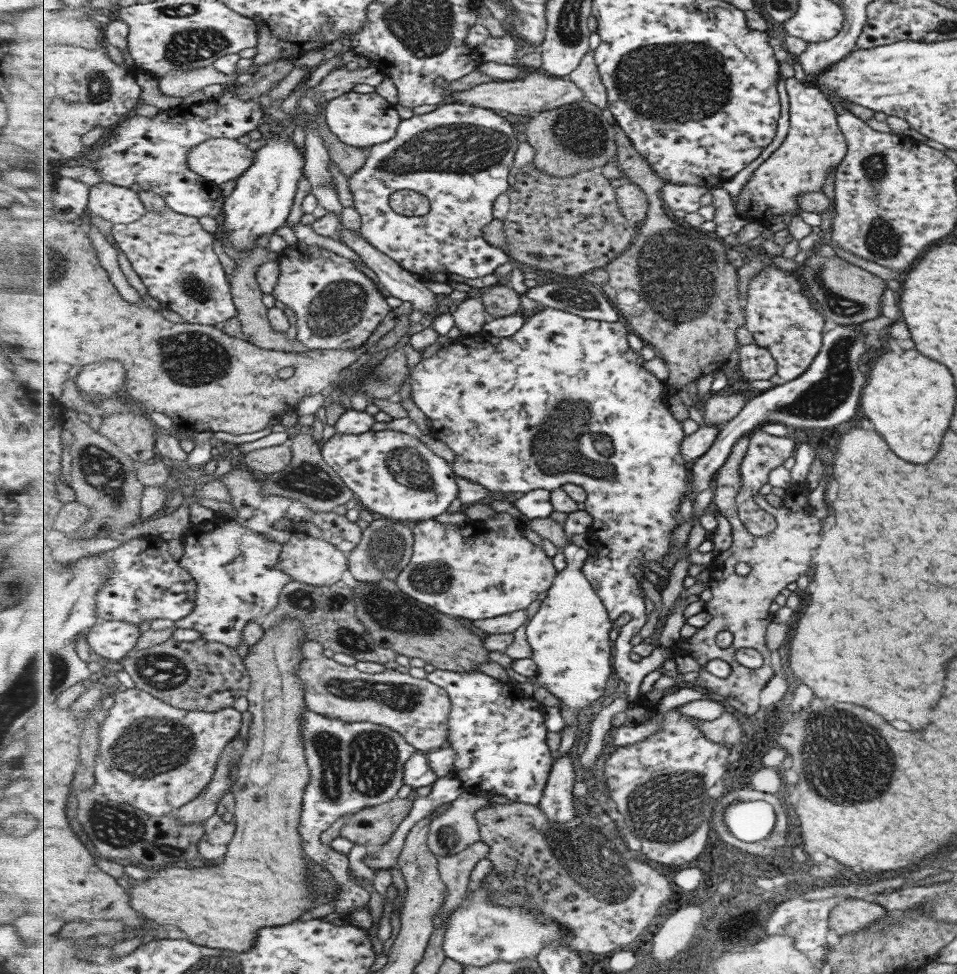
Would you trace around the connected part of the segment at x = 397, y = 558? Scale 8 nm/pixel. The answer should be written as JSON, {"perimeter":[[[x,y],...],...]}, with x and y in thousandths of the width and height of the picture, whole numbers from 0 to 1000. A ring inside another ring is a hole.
{"perimeter":[[[393,531],[387,537],[387,540],[379,544],[380,554],[378,554],[376,561],[371,566],[365,568],[367,594],[380,599],[394,599],[402,593],[414,595],[416,589],[428,579],[431,569],[433,569],[433,546],[431,543],[432,540],[424,536]]]}

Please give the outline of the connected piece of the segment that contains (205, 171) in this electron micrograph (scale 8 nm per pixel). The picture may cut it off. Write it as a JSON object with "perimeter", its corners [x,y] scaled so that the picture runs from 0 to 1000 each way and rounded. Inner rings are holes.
{"perimeter":[[[220,142],[203,151],[197,169],[224,189],[249,185],[268,167],[269,156],[243,142]]]}

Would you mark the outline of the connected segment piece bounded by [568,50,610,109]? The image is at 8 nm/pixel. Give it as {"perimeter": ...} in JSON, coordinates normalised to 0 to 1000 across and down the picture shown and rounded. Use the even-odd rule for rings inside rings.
{"perimeter":[[[623,51],[617,53],[611,67],[607,68],[601,76],[594,80],[603,84],[603,87],[611,94],[612,101],[617,105],[636,111],[636,94],[634,88],[630,85],[630,80],[625,69],[625,63],[622,57]]]}

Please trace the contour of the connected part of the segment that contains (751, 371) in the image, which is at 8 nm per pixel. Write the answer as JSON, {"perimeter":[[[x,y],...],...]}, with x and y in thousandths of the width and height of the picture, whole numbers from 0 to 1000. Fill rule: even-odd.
{"perimeter":[[[788,352],[773,356],[771,362],[771,376],[785,391],[805,390],[814,383],[813,371],[803,357]]]}

